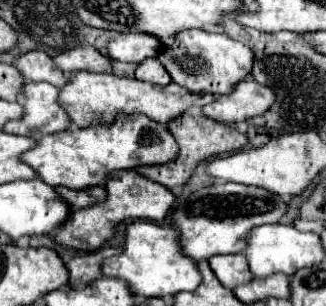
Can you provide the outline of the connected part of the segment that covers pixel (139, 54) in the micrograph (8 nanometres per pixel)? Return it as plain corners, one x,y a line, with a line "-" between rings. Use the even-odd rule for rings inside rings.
144,32
136,34
116,34
108,42
108,54
114,60
122,62
144,62
146,58
156,58
160,54
162,42

